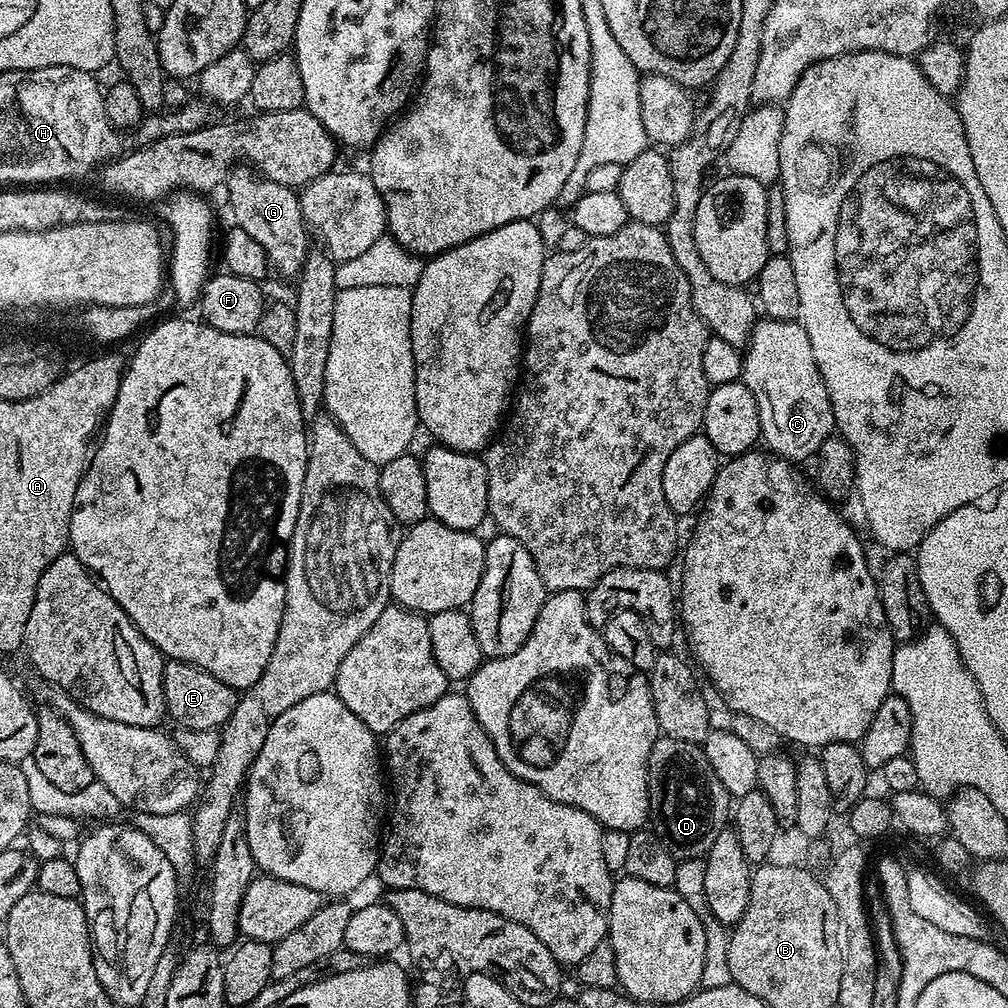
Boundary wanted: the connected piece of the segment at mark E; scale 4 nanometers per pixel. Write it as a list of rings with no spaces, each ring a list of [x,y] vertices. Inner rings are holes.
[[[172,658],[165,663],[162,670],[162,694],[164,695],[164,711],[172,716],[173,725],[190,730],[217,730],[234,714],[234,706],[238,699],[237,689],[226,686],[214,674],[202,670],[193,664],[187,664],[182,658]]]

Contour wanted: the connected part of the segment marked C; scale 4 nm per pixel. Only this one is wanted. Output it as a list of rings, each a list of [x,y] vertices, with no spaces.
[[[767,318],[757,319],[756,324],[752,327],[752,336],[749,338],[746,347],[743,349],[744,354],[744,375],[742,382],[754,394],[754,402],[758,406],[758,418],[760,419],[760,434],[767,451],[780,456],[783,460],[789,462],[800,462],[796,460],[811,461],[816,456],[819,447],[822,446],[829,436],[833,435],[836,419],[834,410],[830,406],[830,394],[826,394],[826,386],[822,382],[822,374],[818,370],[818,362],[814,362],[814,350],[810,350],[810,338],[806,334],[803,324],[795,320],[770,320]]]

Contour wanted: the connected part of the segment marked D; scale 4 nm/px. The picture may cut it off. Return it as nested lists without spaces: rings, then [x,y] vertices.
[[[663,734],[656,737],[648,759],[648,811],[656,837],[670,850],[670,854],[675,856],[677,861],[707,857],[710,846],[714,846],[714,838],[718,838],[718,834],[729,823],[730,797],[726,786],[718,782],[714,766],[706,762],[706,754],[701,745],[678,742],[678,738],[670,738]]]

